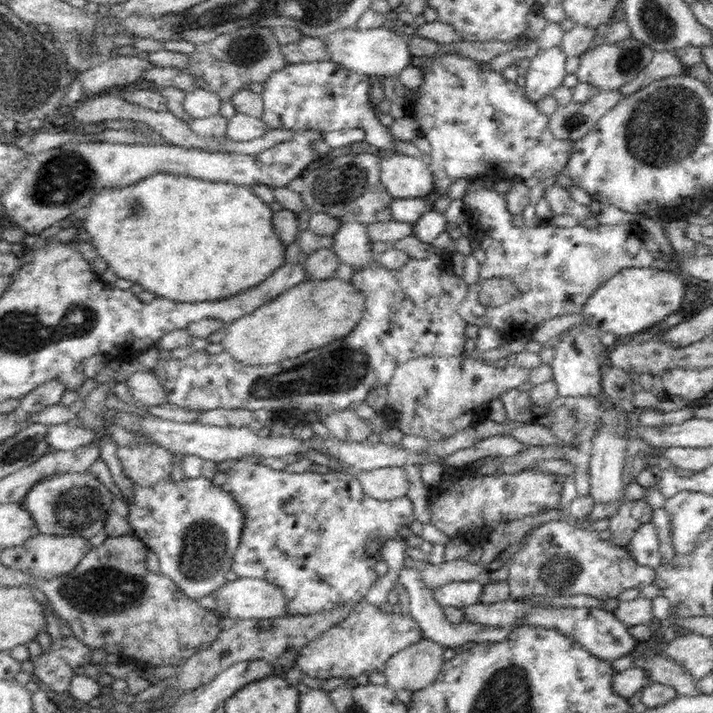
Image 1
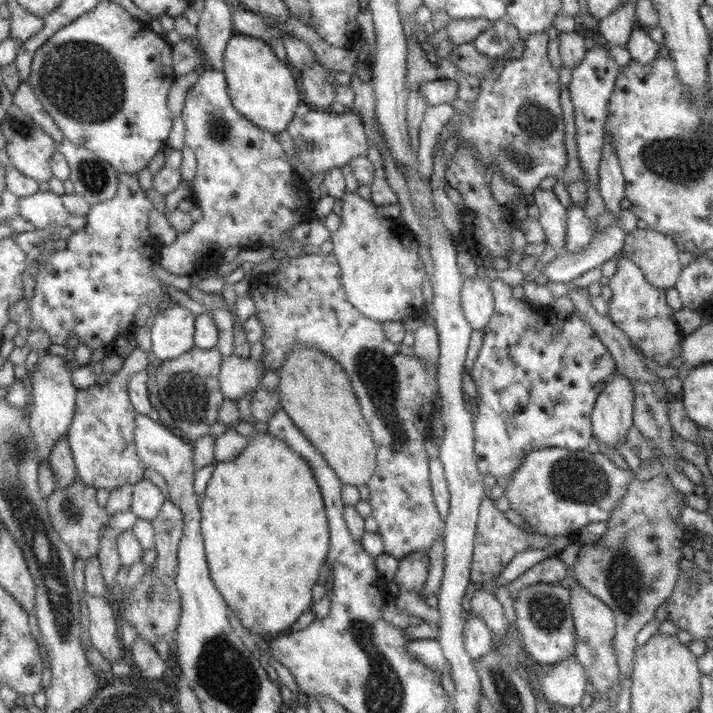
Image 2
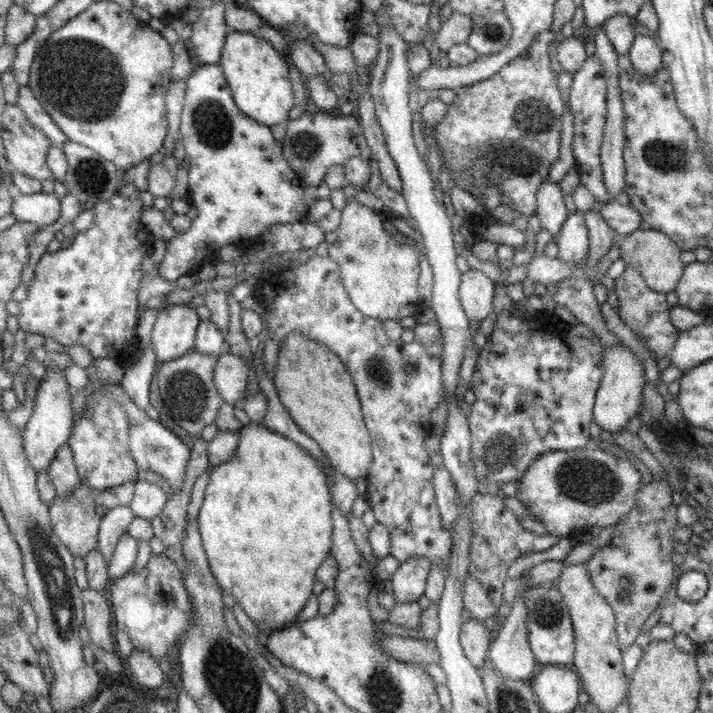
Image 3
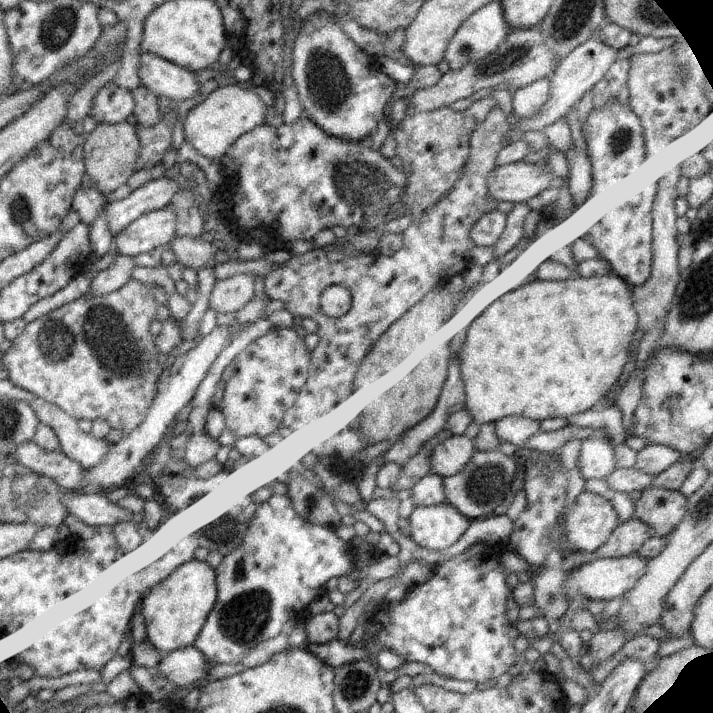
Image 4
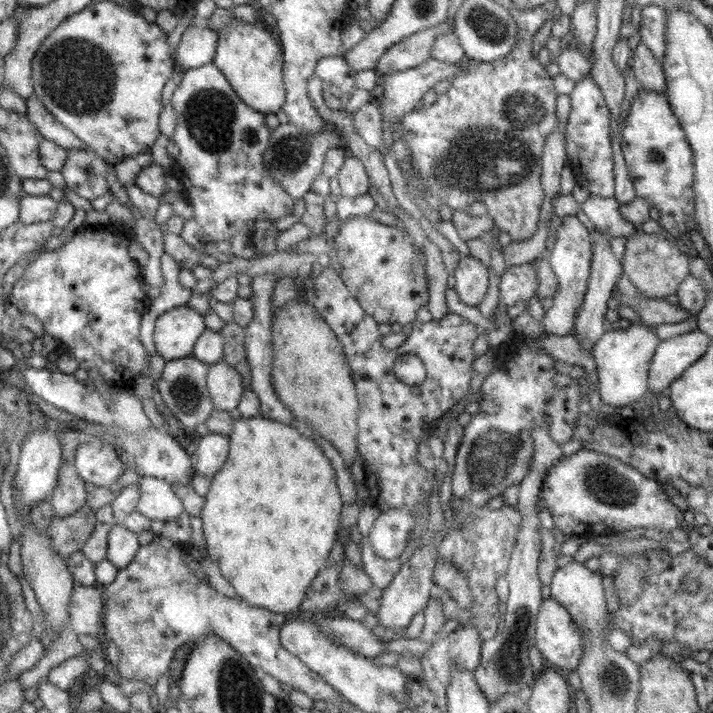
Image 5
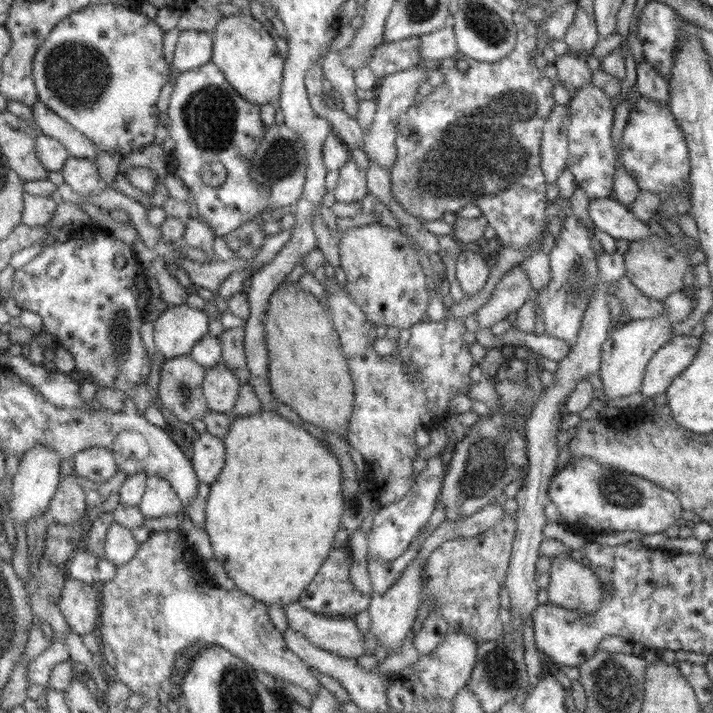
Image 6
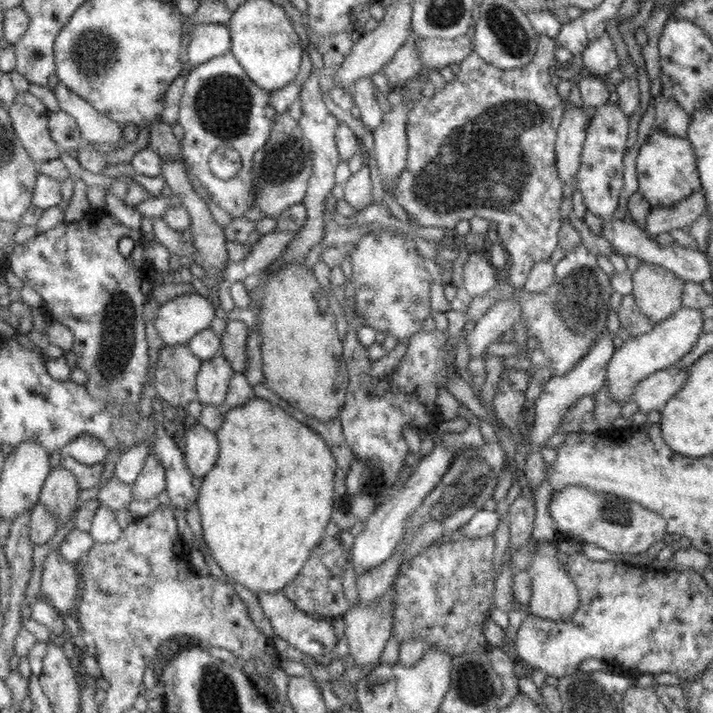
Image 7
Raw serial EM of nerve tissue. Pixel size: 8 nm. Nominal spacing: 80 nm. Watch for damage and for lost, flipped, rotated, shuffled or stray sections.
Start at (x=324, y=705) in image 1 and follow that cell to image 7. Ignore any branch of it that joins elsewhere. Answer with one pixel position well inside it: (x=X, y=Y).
(x=650, y=394)

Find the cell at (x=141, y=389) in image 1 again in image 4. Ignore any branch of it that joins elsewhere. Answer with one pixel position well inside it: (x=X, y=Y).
(x=521, y=182)

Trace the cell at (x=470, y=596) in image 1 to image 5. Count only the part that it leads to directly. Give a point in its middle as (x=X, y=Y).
(x=570, y=259)

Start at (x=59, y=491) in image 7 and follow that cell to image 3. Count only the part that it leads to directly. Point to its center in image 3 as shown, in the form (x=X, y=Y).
(x=63, y=472)

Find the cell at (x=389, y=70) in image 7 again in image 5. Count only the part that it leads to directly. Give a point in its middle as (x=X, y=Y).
(x=414, y=50)

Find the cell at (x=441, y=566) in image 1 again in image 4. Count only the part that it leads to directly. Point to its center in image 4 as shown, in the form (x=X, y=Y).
(x=118, y=274)

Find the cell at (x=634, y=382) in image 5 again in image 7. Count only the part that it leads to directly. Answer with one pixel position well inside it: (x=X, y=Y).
(x=671, y=339)

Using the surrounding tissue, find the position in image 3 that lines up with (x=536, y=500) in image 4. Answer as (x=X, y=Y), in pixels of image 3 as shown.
(x=146, y=428)

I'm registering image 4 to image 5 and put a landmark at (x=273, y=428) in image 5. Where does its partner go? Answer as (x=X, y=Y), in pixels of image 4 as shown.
(x=465, y=392)

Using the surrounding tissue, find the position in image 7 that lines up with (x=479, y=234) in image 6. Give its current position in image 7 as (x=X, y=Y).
(x=487, y=242)

